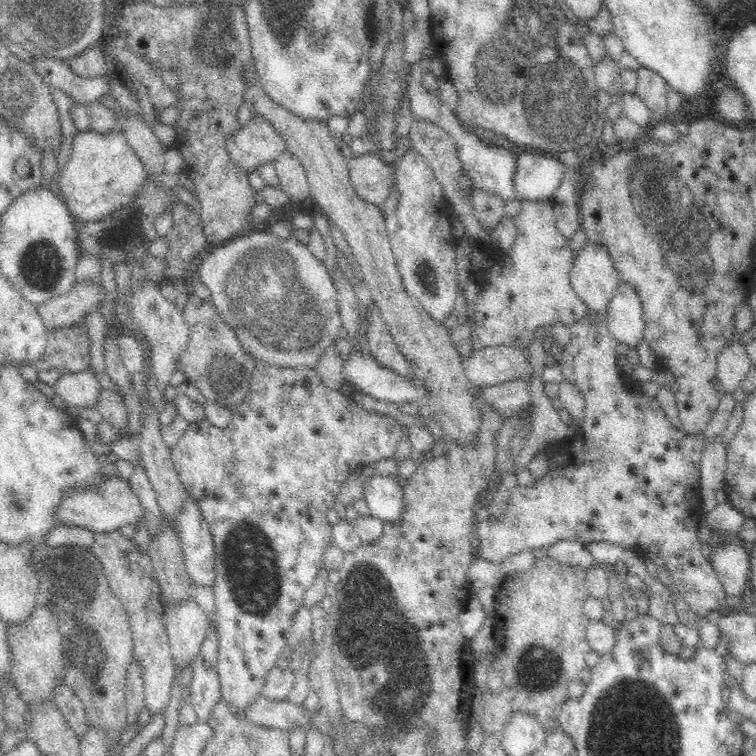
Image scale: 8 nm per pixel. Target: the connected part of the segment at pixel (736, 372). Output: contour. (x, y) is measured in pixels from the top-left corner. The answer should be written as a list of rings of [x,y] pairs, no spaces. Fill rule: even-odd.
[[[730,341],[717,356],[717,378],[726,393],[733,394],[753,370],[745,347],[740,343]]]

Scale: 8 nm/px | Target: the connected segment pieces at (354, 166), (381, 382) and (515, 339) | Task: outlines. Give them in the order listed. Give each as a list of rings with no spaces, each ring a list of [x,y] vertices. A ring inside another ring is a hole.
[[[372,154],[353,156],[348,162],[348,176],[356,195],[364,202],[381,207],[394,191],[395,176],[391,166]]]
[[[352,351],[347,359],[343,360],[343,384],[350,385],[361,396],[370,396],[376,400],[385,400],[392,407],[402,403],[422,405],[426,400],[424,382],[415,377],[414,382],[401,378],[395,372],[387,370],[377,364],[377,361],[366,351]]]
[[[552,200],[521,203],[514,242],[505,249],[497,246],[490,236],[490,242],[484,242],[480,248],[484,253],[482,268],[470,266],[469,278],[480,286],[480,291],[472,300],[472,312],[468,309],[468,301],[463,293],[465,288],[460,288],[460,292],[456,292],[452,312],[441,324],[451,334],[472,317],[472,354],[482,348],[510,346],[523,352],[532,367],[529,349],[536,336],[545,328],[568,328],[582,320],[588,314],[589,308],[571,287],[569,274],[574,255],[568,239],[562,237],[556,226]]]

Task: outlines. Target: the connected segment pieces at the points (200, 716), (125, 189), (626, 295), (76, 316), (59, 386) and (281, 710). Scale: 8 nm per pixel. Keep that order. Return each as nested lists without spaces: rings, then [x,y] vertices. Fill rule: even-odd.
[[[199,657],[193,664],[188,701],[194,707],[198,722],[206,723],[212,714],[216,700],[220,698],[221,684],[215,667]]]
[[[120,130],[106,134],[78,131],[72,139],[72,150],[62,171],[56,176],[60,198],[76,224],[104,218],[112,210],[128,204],[144,185],[146,171]]]
[[[619,283],[610,298],[604,319],[611,335],[630,348],[636,348],[643,338],[643,308],[636,291],[626,283]]]
[[[77,282],[61,297],[54,297],[36,305],[36,310],[44,323],[44,329],[49,333],[82,320],[84,314],[92,310],[98,304],[98,300],[103,300],[107,294],[94,283]]]
[[[91,370],[66,374],[52,387],[55,396],[64,400],[65,406],[86,409],[97,408],[102,388]]]
[[[260,693],[244,708],[243,714],[248,722],[264,728],[280,728],[284,732],[297,726],[305,730],[310,728],[310,719],[303,705],[288,699],[273,701]]]

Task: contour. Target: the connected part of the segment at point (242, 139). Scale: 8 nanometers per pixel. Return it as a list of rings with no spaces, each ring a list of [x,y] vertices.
[[[256,115],[226,138],[225,150],[234,166],[254,172],[265,163],[275,161],[285,151],[285,140],[269,120]]]

